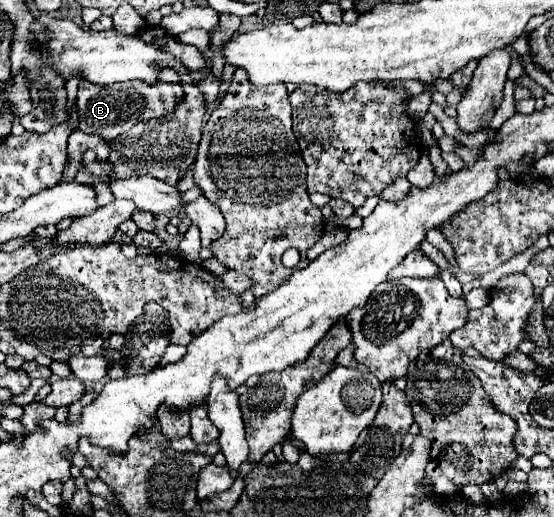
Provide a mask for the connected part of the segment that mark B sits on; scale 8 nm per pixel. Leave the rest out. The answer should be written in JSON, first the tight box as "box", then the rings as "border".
{"box":[77,80,183,140],"border":[[[89,80],[79,82],[77,92],[77,108],[79,108],[79,130],[99,134],[105,140],[113,140],[115,136],[127,132],[139,120],[151,120],[169,114],[175,104],[183,98],[183,90],[179,84],[145,84],[143,80],[133,80],[121,86],[115,94],[113,86],[89,84]]]}

